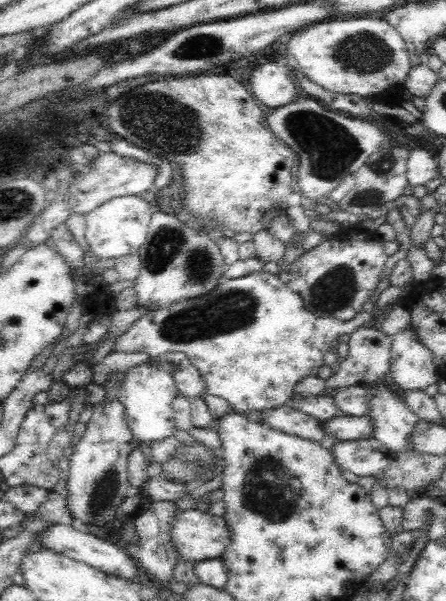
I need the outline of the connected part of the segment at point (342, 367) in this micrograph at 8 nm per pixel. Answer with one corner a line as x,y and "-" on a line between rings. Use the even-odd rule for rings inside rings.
365,326
358,327
349,335
348,354
339,365
339,372
333,373
328,380
319,380
317,376
301,379
294,388
293,393
300,397
310,395
328,394
338,387
356,386
360,383
378,381
390,370
390,359
393,337
385,335
377,328
368,329

